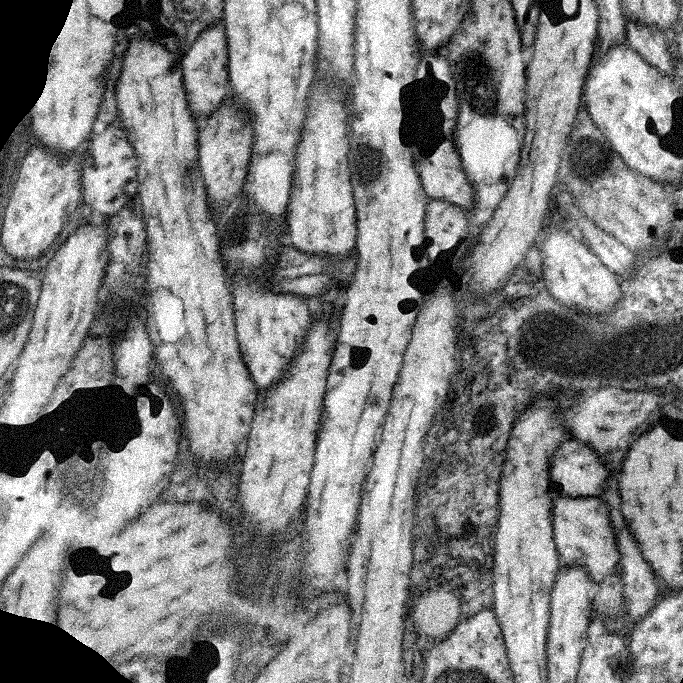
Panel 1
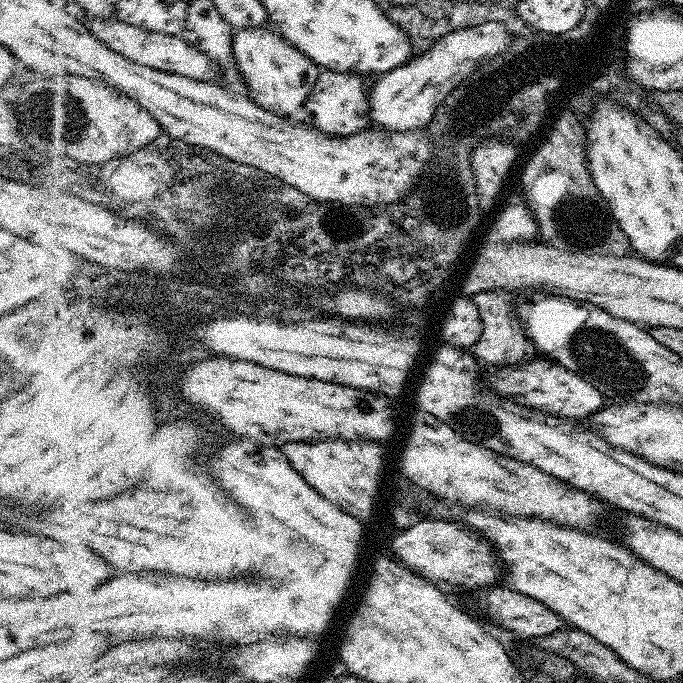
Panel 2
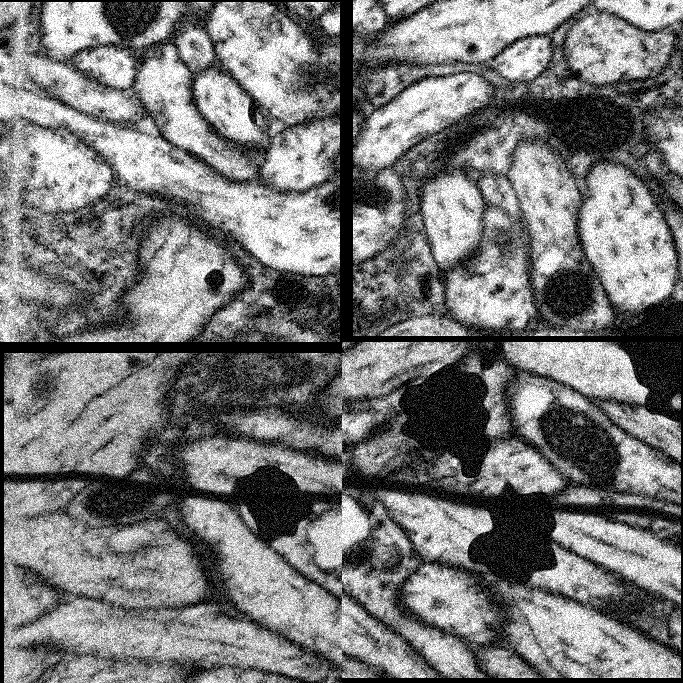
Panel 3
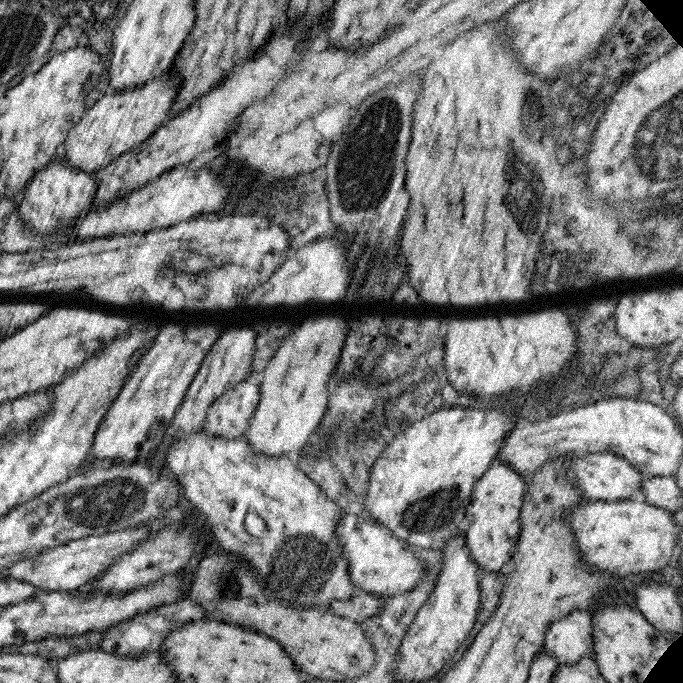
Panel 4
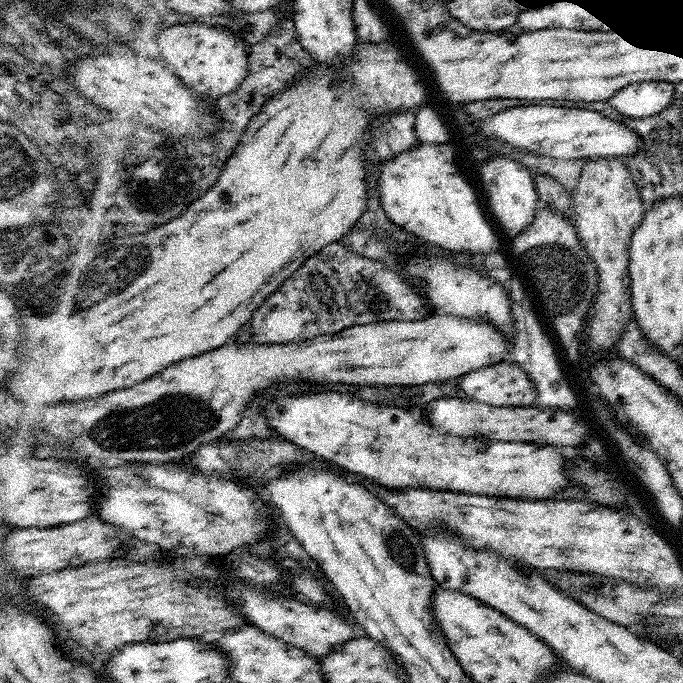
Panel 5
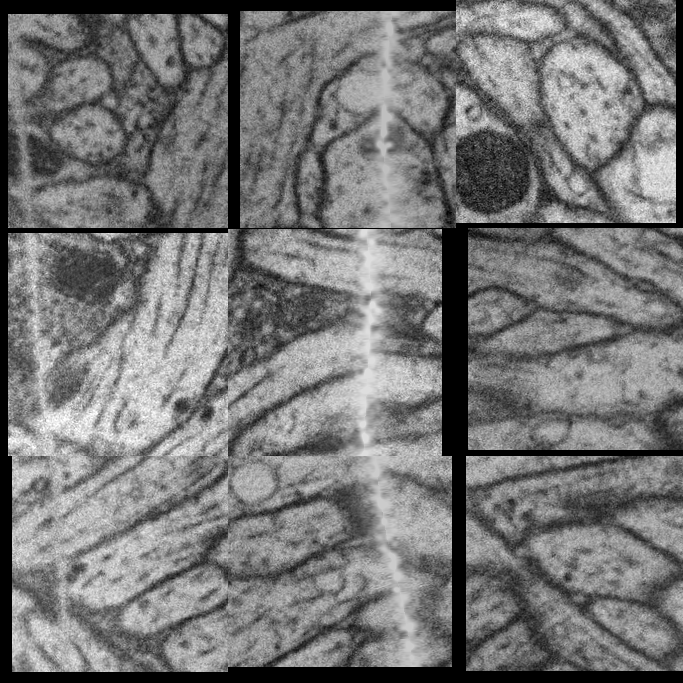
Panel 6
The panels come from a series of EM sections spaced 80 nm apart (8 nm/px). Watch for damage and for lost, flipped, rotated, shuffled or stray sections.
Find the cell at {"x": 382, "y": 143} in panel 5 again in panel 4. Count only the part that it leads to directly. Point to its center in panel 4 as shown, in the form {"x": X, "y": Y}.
{"x": 647, "y": 440}

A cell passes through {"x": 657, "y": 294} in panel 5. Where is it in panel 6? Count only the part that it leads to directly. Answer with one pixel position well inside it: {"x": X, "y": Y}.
{"x": 591, "y": 100}

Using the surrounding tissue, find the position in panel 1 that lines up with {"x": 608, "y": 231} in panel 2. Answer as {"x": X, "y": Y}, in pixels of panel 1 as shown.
{"x": 595, "y": 141}

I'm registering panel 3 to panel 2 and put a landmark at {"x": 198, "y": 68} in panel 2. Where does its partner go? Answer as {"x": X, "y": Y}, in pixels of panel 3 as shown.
{"x": 155, "y": 122}

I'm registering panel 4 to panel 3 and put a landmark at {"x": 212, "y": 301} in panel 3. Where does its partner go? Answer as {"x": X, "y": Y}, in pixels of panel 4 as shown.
{"x": 464, "y": 330}

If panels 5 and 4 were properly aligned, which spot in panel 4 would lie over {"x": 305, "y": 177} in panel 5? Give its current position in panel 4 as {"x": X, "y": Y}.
{"x": 508, "y": 355}

